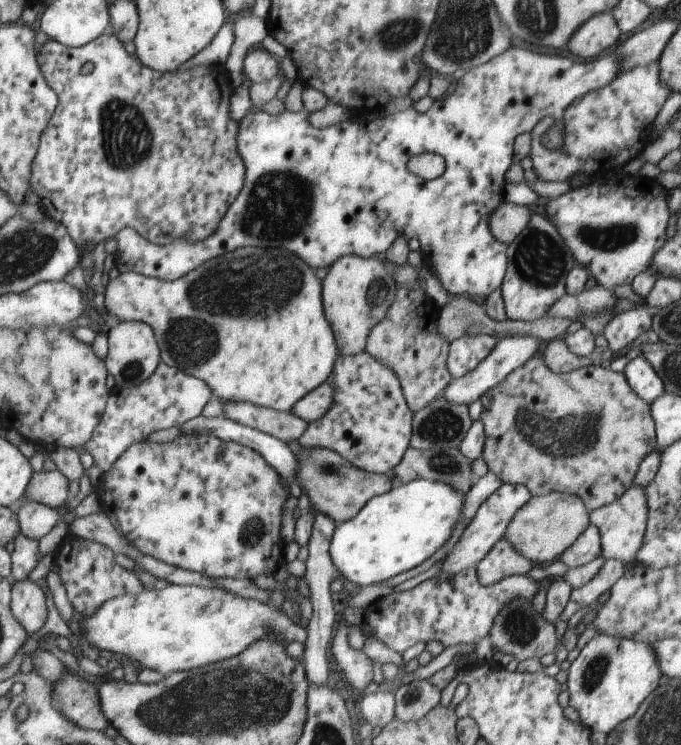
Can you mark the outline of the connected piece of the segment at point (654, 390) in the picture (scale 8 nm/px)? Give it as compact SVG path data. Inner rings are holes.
M642 356L632 360L623 374L630 389L647 404L652 405L665 394L662 380Z

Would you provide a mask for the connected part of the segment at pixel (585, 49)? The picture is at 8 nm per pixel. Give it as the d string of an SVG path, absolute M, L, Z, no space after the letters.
M601 13L588 20L567 43L568 50L578 58L596 58L620 44L622 36L612 14Z

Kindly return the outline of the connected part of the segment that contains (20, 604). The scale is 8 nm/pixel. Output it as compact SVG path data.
M29 579L14 580L13 615L30 634L38 632L46 622L46 594Z

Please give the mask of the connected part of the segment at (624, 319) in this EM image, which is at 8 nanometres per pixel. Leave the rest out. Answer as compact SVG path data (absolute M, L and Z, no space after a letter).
M644 306L614 316L603 333L609 345L607 356L616 357L623 353L629 344L651 329L652 322L652 314Z

